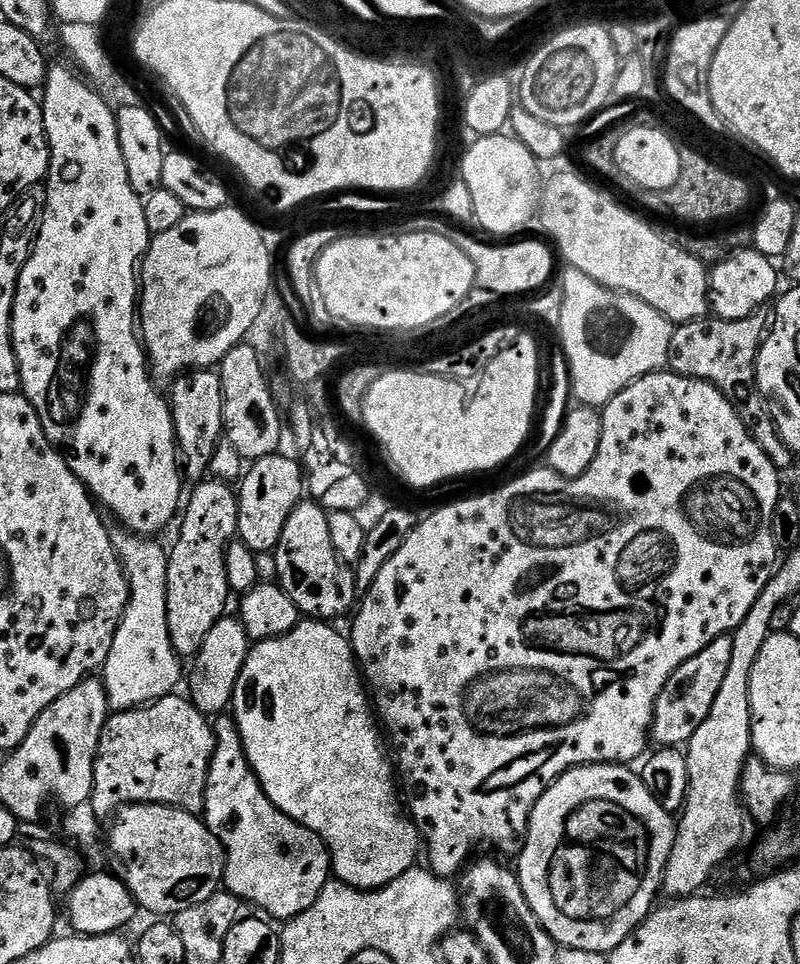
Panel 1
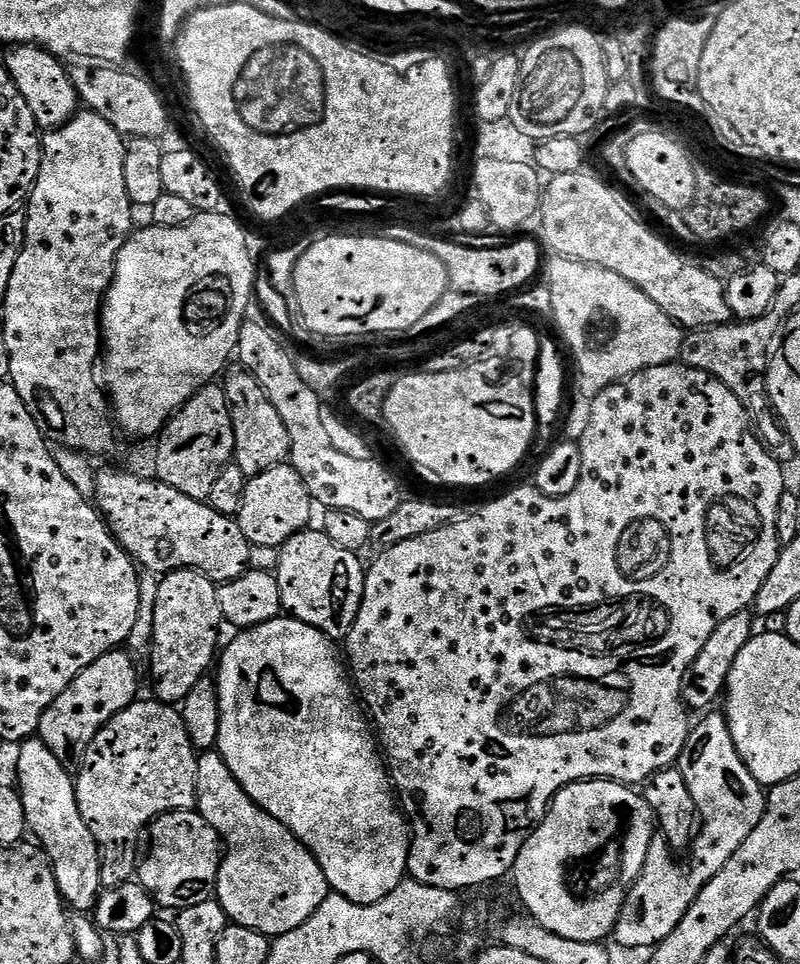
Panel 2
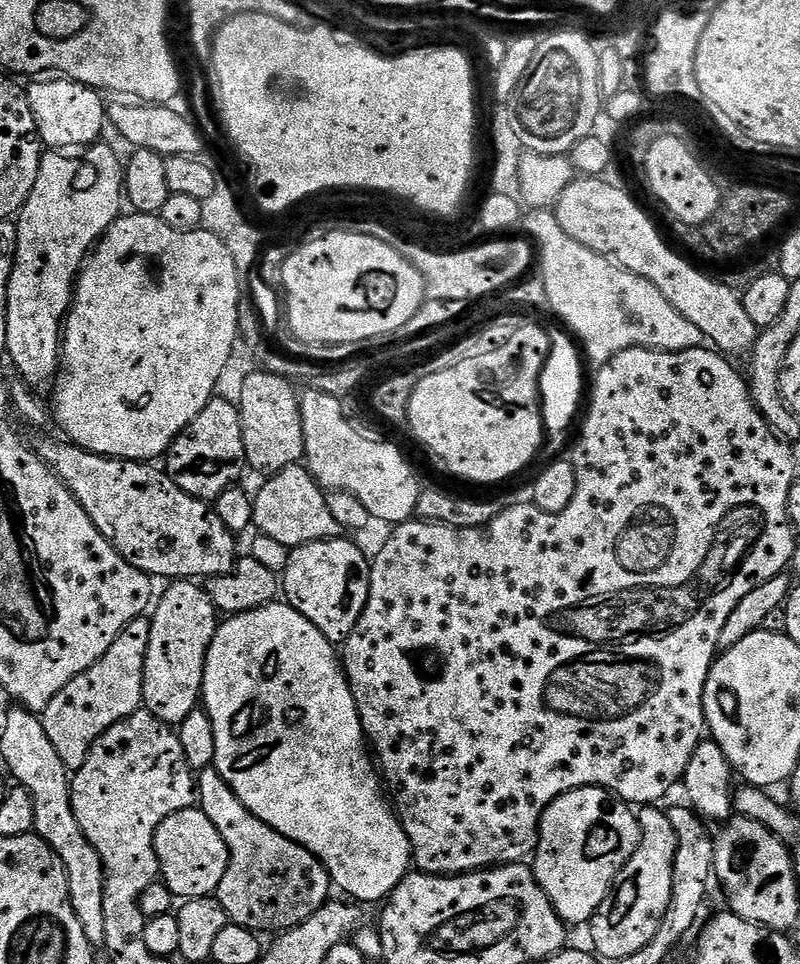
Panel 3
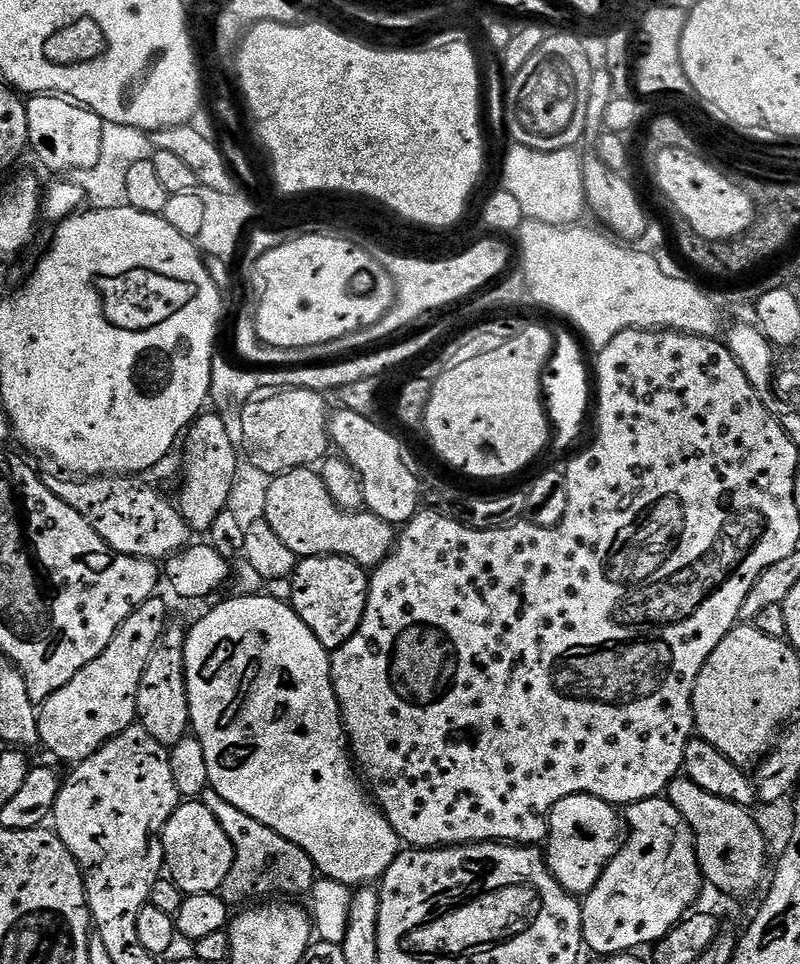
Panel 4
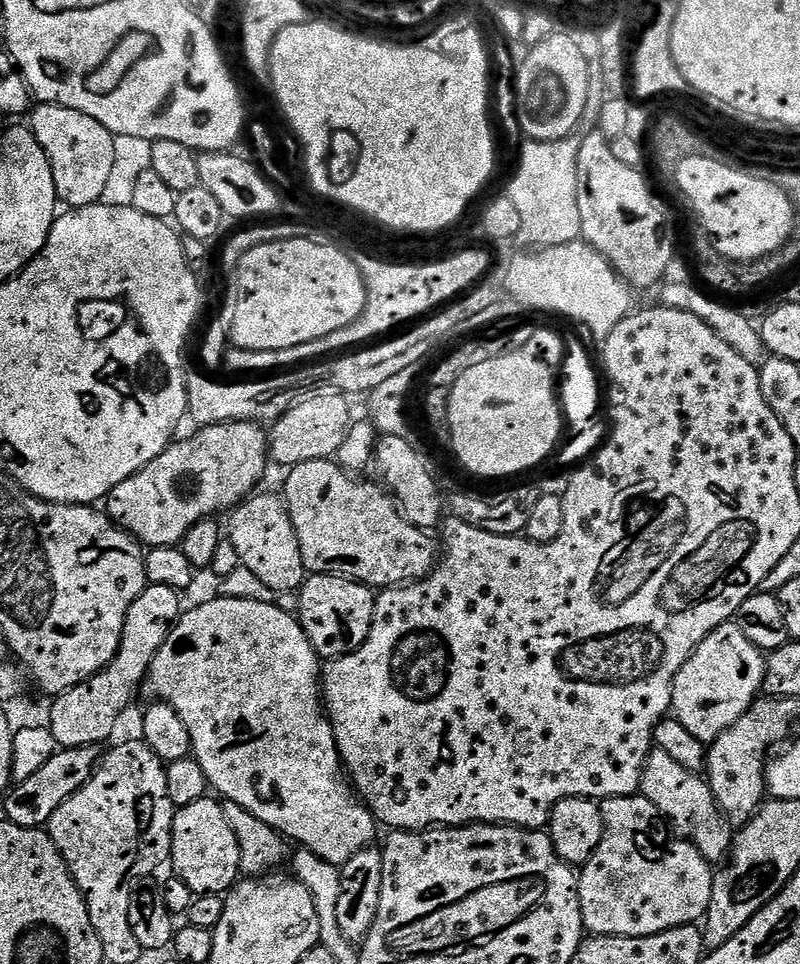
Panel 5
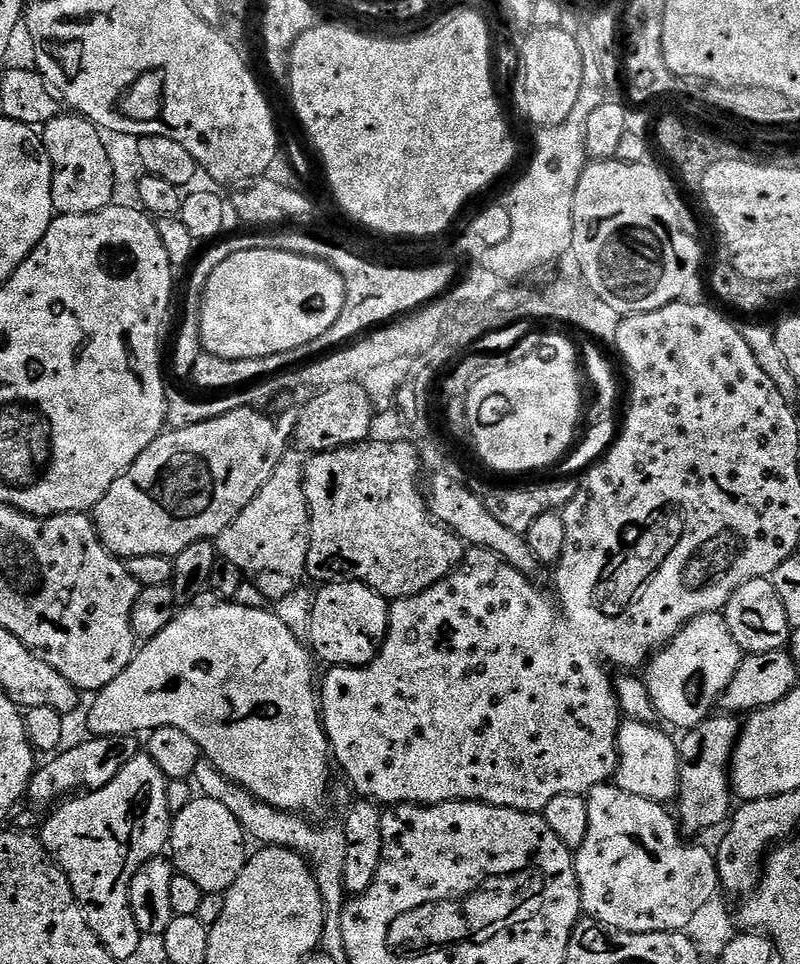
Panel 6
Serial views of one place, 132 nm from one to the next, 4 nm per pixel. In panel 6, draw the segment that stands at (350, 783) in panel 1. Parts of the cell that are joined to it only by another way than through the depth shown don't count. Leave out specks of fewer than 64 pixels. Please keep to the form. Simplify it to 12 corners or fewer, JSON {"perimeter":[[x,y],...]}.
{"perimeter":[[185,604],[88,712],[177,728],[283,812],[328,800],[314,656],[275,611]]}

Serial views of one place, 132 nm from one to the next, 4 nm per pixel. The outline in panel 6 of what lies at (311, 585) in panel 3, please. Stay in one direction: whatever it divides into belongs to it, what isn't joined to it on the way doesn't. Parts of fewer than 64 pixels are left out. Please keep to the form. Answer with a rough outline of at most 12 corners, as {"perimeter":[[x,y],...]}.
{"perimeter":[[357,580],[315,593],[317,661],[361,668],[388,634],[389,601]]}

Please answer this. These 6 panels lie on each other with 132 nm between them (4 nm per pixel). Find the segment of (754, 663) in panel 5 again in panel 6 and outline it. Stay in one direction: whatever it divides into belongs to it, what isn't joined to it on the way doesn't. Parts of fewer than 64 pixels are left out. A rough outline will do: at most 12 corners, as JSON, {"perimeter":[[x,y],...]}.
{"perimeter":[[703,612],[646,665],[657,717],[713,715],[741,659],[720,612]]}

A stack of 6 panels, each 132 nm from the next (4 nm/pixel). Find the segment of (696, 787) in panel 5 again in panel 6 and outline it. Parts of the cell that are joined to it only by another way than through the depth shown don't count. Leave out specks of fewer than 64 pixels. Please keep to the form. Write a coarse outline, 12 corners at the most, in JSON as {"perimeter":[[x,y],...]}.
{"perimeter":[[625,719],[614,783],[667,805],[680,749],[663,727]]}

